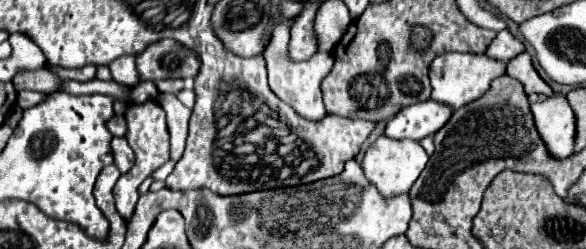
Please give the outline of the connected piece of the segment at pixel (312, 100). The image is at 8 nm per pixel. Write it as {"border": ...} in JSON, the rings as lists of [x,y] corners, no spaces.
{"border":[[[278,24],[272,30],[272,38],[264,50],[264,58],[266,58],[266,66],[268,66],[268,82],[270,82],[272,92],[280,100],[290,104],[302,118],[320,120],[326,114],[320,84],[322,84],[324,76],[332,70],[334,56],[330,52],[316,52],[316,56],[312,56],[310,60],[292,62],[292,58],[288,56],[288,30],[284,24]]]}

